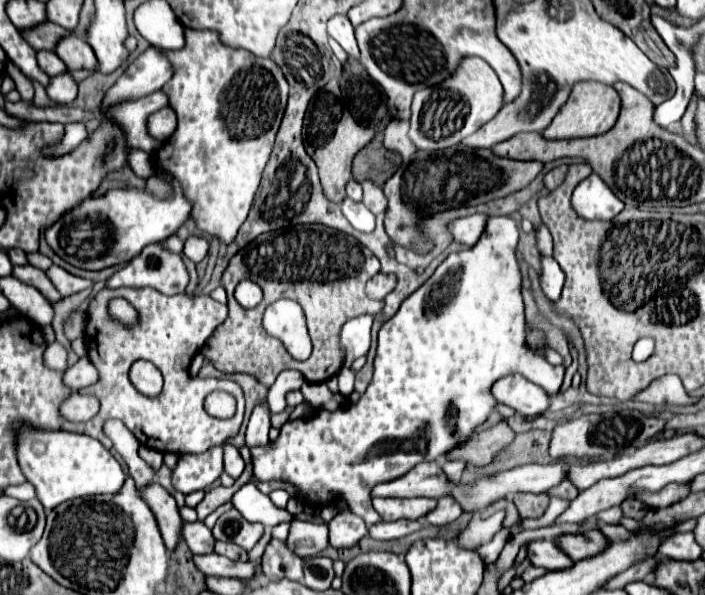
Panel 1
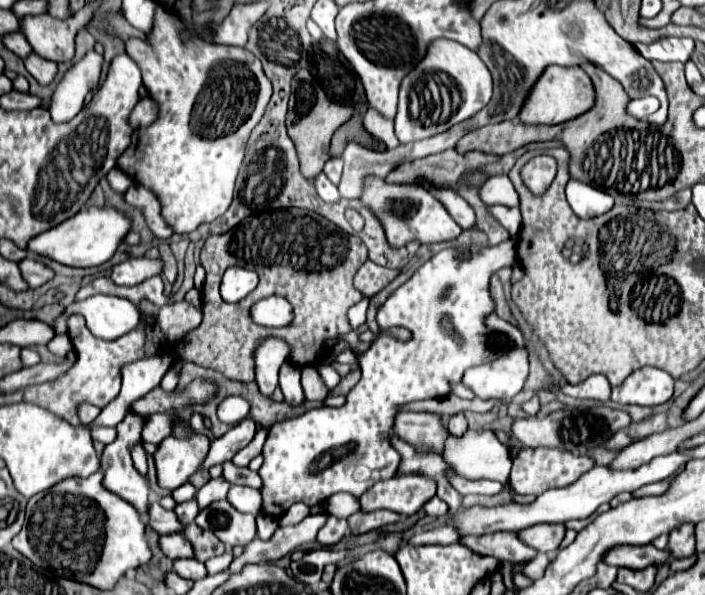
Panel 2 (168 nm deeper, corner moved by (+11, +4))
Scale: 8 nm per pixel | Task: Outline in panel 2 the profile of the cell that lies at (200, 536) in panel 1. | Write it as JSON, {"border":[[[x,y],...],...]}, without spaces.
{"border":[[[151,502],[149,506],[149,522],[147,522],[157,534],[173,534],[173,532],[181,532],[183,526],[179,522],[179,518],[175,516],[175,512],[165,510],[159,502]]]}

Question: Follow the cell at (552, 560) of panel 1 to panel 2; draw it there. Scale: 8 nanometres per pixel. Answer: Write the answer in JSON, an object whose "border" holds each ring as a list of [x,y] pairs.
{"border":[[[493,532],[485,536],[465,536],[461,544],[483,556],[495,556],[501,562],[529,562],[535,558],[535,550],[525,546],[515,532]]]}

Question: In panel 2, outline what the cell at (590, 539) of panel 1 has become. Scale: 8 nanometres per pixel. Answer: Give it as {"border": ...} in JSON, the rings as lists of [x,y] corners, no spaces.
{"border":[[[541,524],[541,526],[529,526],[525,530],[519,530],[517,536],[527,546],[533,546],[537,552],[557,552],[561,540],[563,540],[565,528],[563,524]]]}

